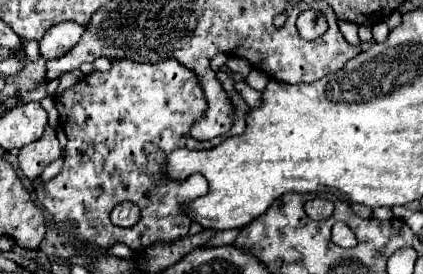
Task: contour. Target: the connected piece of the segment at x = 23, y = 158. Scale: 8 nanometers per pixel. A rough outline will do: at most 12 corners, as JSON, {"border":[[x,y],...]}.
{"border":[[55,130],[19,150],[17,160],[29,180],[61,156]]}

